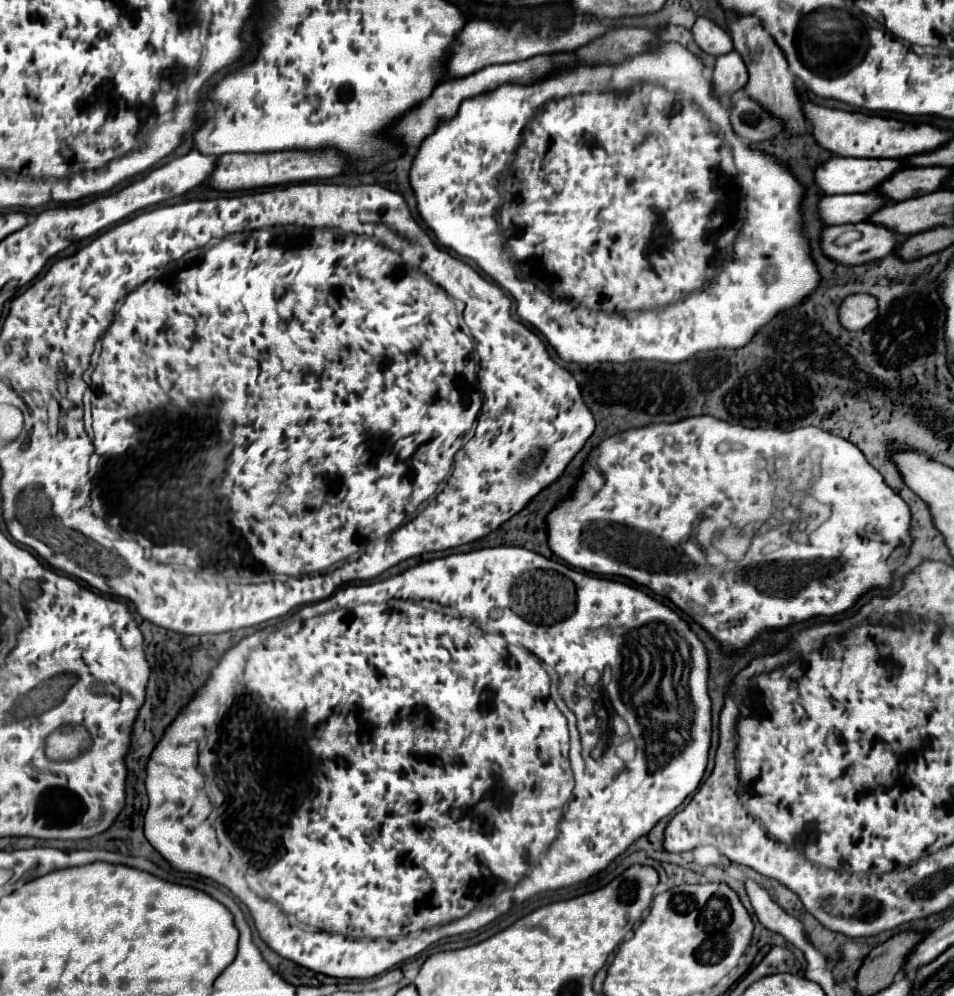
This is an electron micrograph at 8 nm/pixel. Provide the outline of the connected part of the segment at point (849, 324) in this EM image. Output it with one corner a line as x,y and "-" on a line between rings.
850,295
840,305
840,323
848,331
866,329
878,317
878,301
872,295

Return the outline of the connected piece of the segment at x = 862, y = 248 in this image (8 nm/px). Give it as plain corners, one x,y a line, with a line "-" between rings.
872,221
854,225
826,227
822,233
822,251
826,257
844,265
860,265
894,253
900,247
898,235

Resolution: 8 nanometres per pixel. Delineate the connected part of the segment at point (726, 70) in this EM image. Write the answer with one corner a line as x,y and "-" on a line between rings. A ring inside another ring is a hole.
730,51
718,57
712,81
714,81
714,93
716,95
722,93
722,97
742,89
748,81
748,69
746,63
742,61
742,55
738,55
738,51

